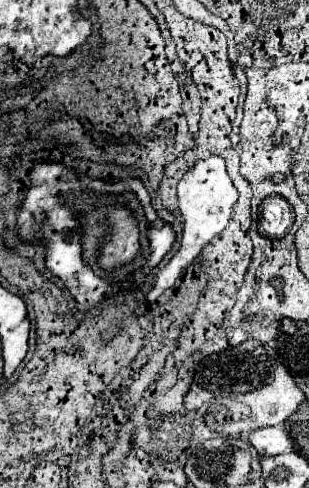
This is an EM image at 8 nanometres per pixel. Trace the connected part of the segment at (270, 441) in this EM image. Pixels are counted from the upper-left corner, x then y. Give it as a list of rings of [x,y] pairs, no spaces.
[[[283,426],[255,430],[251,432],[249,442],[255,446],[255,450],[261,456],[277,456],[277,454],[293,450],[293,440]]]

